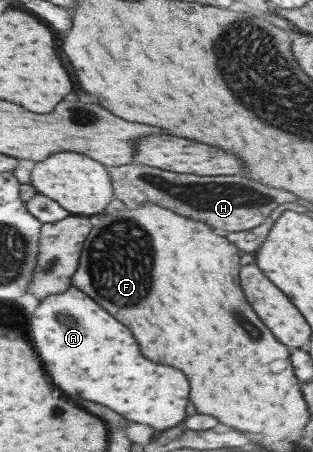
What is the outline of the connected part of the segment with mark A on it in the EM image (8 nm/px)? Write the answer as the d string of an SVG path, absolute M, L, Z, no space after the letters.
M77 288L41 300L29 326L33 348L53 382L67 394L107 406L131 422L167 430L185 420L189 382L185 374L141 356L129 328Z

